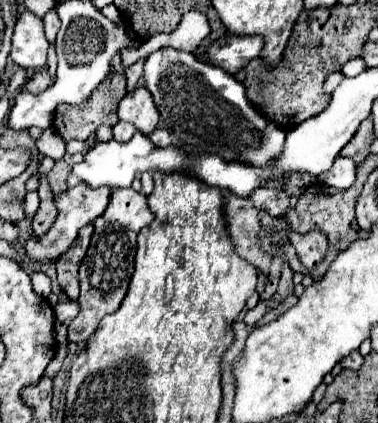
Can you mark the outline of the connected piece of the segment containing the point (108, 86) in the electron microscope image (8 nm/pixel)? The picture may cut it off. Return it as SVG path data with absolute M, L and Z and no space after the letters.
M122 72L108 74L108 78L90 94L88 102L82 102L80 106L58 106L56 108L56 114L54 114L56 132L62 136L64 142L70 142L70 140L86 140L102 124L114 126L118 122L116 108L118 108L118 102L122 100L124 94L126 94L126 76Z

